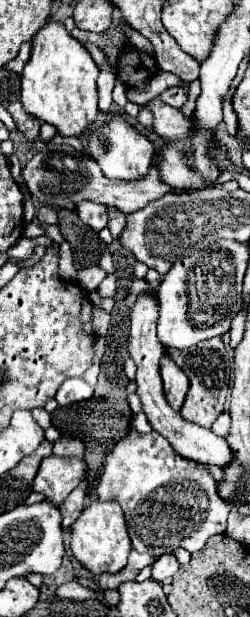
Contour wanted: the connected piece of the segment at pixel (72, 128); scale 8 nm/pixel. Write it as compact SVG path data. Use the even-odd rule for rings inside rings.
M46 22L32 38L32 56L22 72L22 106L36 120L52 124L60 136L80 138L98 120L98 74L88 50L66 32L64 24Z

